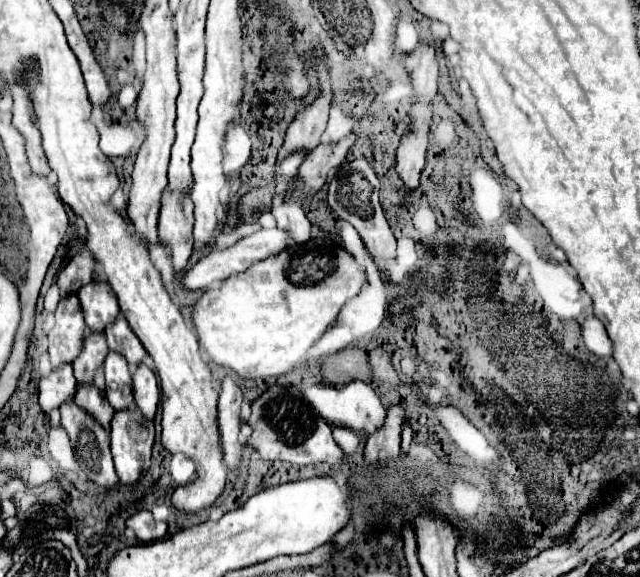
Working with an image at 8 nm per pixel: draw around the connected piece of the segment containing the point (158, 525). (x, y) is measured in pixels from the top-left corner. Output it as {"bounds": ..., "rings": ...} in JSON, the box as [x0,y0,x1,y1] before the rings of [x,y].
{"bounds":[126,510,168,542],"rings":[[[142,510],[142,512],[136,512],[134,516],[130,516],[126,520],[126,526],[130,530],[134,530],[134,534],[140,542],[160,540],[160,538],[164,538],[166,528],[168,528],[166,522],[156,522],[148,510]]]}

